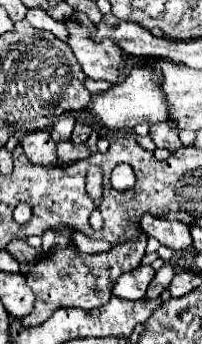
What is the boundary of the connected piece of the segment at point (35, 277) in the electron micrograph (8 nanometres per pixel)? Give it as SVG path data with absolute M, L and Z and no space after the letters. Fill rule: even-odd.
M138 232L136 240L112 246L110 252L102 252L102 254L92 254L92 256L82 254L74 246L54 254L46 254L42 260L36 262L32 272L26 276L28 286L36 294L36 302L34 302L34 310L26 318L22 318L22 324L26 328L42 324L58 308L72 308L72 306L84 310L100 308L102 304L108 302L108 298L112 298L112 284L116 282L116 276L140 266L144 248L146 248L146 236L144 232Z

